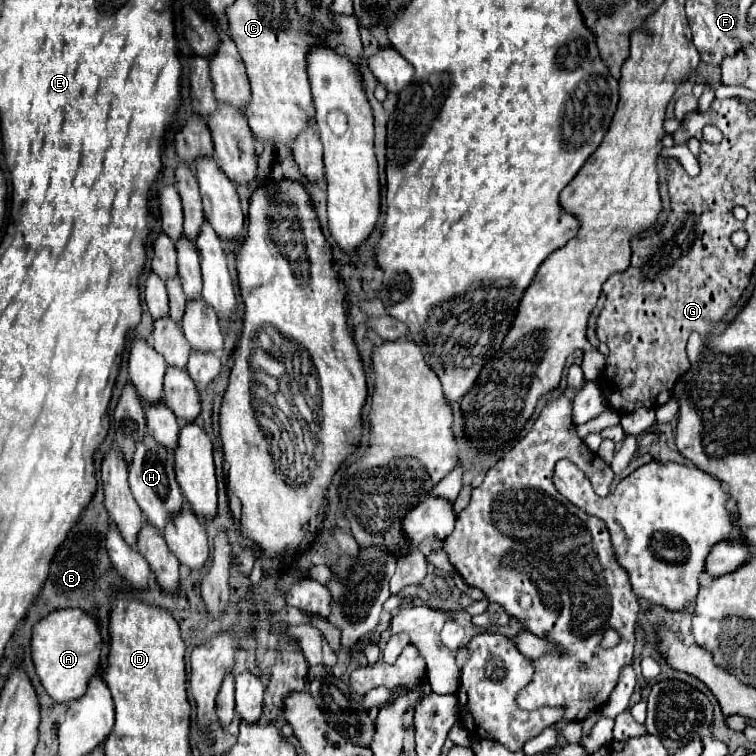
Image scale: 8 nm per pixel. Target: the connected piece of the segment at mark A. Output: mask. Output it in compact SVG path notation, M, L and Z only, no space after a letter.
M64 608L42 618L32 632L32 658L36 672L54 702L78 700L100 668L102 636L98 622L82 608Z

